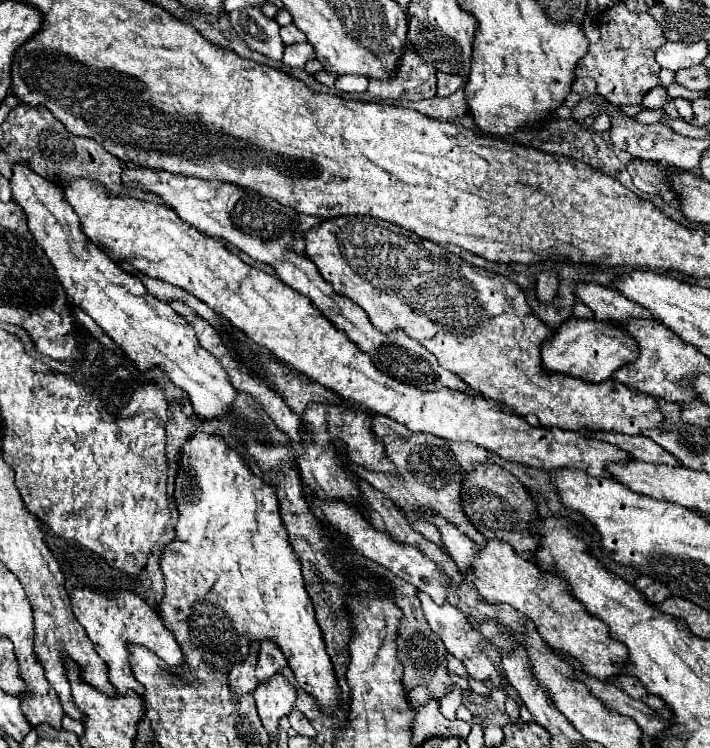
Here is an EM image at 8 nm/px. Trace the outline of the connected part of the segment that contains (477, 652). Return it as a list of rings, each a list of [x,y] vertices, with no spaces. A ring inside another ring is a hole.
[[[419,591],[419,599],[421,599],[423,613],[425,613],[425,619],[427,619],[429,627],[431,627],[431,631],[441,637],[441,641],[445,643],[445,647],[447,647],[449,653],[453,653],[457,659],[463,661],[463,665],[465,665],[465,669],[469,671],[469,675],[475,677],[475,679],[479,679],[479,681],[493,679],[495,685],[497,685],[499,689],[503,689],[503,685],[501,685],[501,681],[499,681],[499,675],[501,675],[501,671],[503,671],[499,653],[497,653],[495,649],[491,649],[491,647],[479,649],[479,643],[481,643],[483,635],[469,625],[469,621],[465,619],[463,611],[459,611],[455,605],[451,605],[451,603],[447,603],[447,601],[445,601],[443,605],[437,605],[435,601],[429,599],[429,595],[425,595],[425,593],[421,593],[421,591]]]

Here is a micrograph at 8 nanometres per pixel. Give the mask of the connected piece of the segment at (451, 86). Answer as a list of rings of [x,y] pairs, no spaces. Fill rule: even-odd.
[[[441,71],[437,73],[437,95],[441,95],[441,97],[455,93],[463,85],[465,85],[465,79],[459,75],[449,75],[449,73],[441,73]]]

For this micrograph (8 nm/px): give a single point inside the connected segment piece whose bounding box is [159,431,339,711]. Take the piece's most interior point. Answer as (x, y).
(231, 577)

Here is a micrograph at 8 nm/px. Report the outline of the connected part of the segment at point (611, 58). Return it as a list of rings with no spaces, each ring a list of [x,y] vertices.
[[[617,3],[613,9],[603,11],[603,15],[599,17],[599,31],[601,31],[601,39],[597,45],[589,45],[587,55],[581,59],[581,63],[577,63],[575,75],[577,77],[591,77],[597,81],[597,92],[608,102],[615,106],[631,106],[640,105],[647,91],[651,91],[653,87],[661,85],[659,83],[659,63],[655,61],[655,51],[659,47],[663,47],[667,43],[661,27],[657,25],[657,21],[647,15],[647,13],[633,13],[625,7],[625,3]]]

